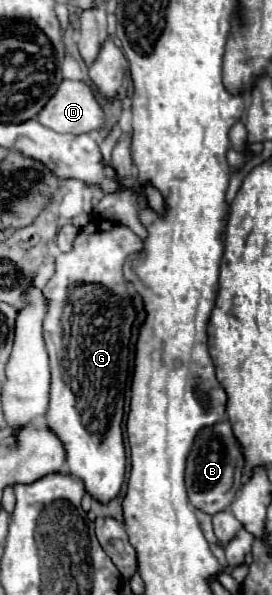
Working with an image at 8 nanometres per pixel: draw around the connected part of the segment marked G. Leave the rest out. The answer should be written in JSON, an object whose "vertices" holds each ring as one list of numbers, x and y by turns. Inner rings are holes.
{"vertices":[[94,219,76,237,72,251,58,255,56,275,46,283,42,295,48,303,44,317,44,343,50,355,50,405,44,415,46,425,62,441,70,473,82,479,86,491,100,503,114,499,122,487,126,453,122,439,126,365,130,353,130,333,134,323,132,297,126,293,122,265,130,253,142,249,142,239,126,225]]}

